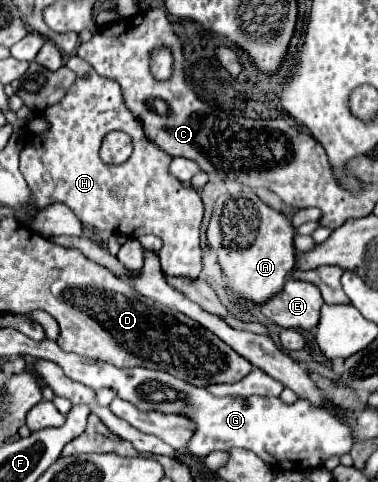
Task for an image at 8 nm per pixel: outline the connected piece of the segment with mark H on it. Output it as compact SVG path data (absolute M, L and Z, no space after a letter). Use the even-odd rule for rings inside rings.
M74 56L74 72L80 84L70 88L68 106L46 108L42 118L48 122L48 130L42 134L24 132L22 136L20 172L34 198L34 208L64 202L84 226L124 236L136 236L142 228L142 236L160 236L164 240L164 248L158 255L162 272L166 272L166 276L186 278L188 282L196 280L202 272L202 198L194 188L184 188L168 174L172 156L146 140L142 124L126 108L116 80L98 76L94 68L78 56ZM84 74L88 74L88 78L84 78ZM112 130L130 134L134 142L130 160L120 166L100 160L100 144Z

